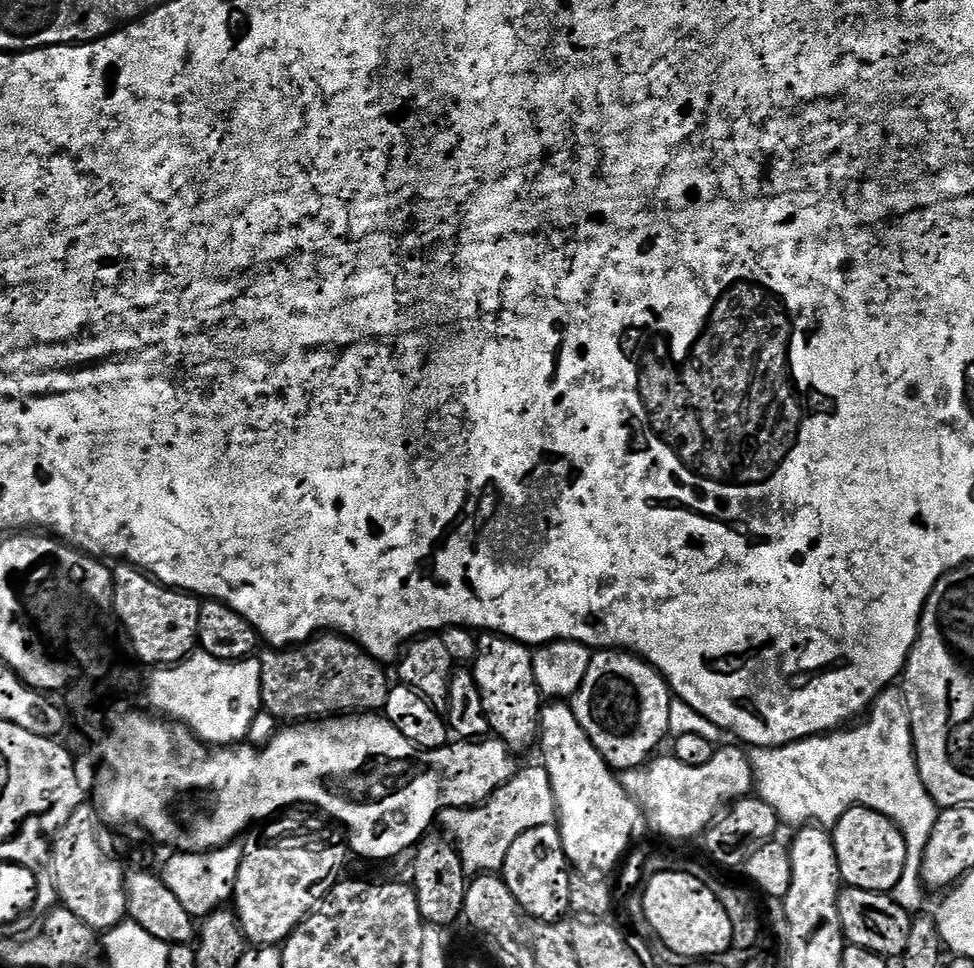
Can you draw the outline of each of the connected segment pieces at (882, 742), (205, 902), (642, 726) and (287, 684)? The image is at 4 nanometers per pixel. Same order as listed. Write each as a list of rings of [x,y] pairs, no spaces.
[[[896,686],[885,688],[872,703],[866,719],[865,724],[852,726],[857,728],[793,740],[777,748],[752,748],[748,760],[756,776],[754,788],[760,799],[774,806],[785,825],[834,826],[848,808],[855,807],[881,812],[894,821],[908,847],[908,857],[902,878],[890,895],[902,910],[912,914],[917,911],[912,900],[920,896],[922,858],[936,825],[938,809],[922,784],[922,774],[918,774],[903,691]]]
[[[236,842],[214,851],[199,853],[171,853],[160,869],[164,885],[170,887],[178,902],[193,916],[207,915],[221,909],[227,899],[235,895],[238,868],[244,856],[243,847]]]
[[[600,650],[593,655],[590,670],[586,670],[586,678],[582,678],[582,686],[570,703],[598,754],[602,754],[609,768],[621,770],[636,768],[644,759],[647,761],[669,735],[673,697],[672,689],[653,664],[631,652]]]
[[[334,632],[317,634],[302,644],[286,648],[269,647],[261,651],[260,662],[260,703],[263,711],[280,722],[307,722],[341,714],[376,714],[381,711],[388,697],[390,681],[385,665],[375,660],[365,649]]]

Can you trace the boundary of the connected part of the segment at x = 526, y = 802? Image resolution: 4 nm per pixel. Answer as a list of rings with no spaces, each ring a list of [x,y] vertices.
[[[536,766],[521,767],[512,779],[494,790],[491,798],[483,804],[477,804],[475,808],[443,809],[438,824],[445,828],[443,831],[460,851],[465,873],[496,874],[503,869],[506,854],[510,854],[510,846],[514,846],[518,834],[555,820],[556,798],[550,784],[550,774],[546,774],[543,766]]]

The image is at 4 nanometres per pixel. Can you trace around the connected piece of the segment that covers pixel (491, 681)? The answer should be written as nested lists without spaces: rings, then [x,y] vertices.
[[[484,634],[476,641],[476,658],[470,671],[478,682],[478,694],[482,694],[482,706],[486,706],[486,718],[491,735],[501,740],[513,753],[521,754],[537,743],[540,734],[542,697],[538,682],[534,682],[533,649],[509,636]]]

